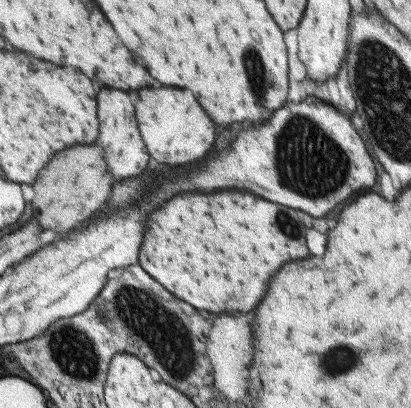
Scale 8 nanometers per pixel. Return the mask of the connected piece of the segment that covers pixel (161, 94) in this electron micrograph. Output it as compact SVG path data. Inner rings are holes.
M141 88L132 94L135 103L136 121L139 125L140 135L147 145L152 165L159 164L185 164L193 162L211 148L213 136L215 136L215 124L209 120L209 116L201 110L195 96L187 90L175 90L175 88Z

